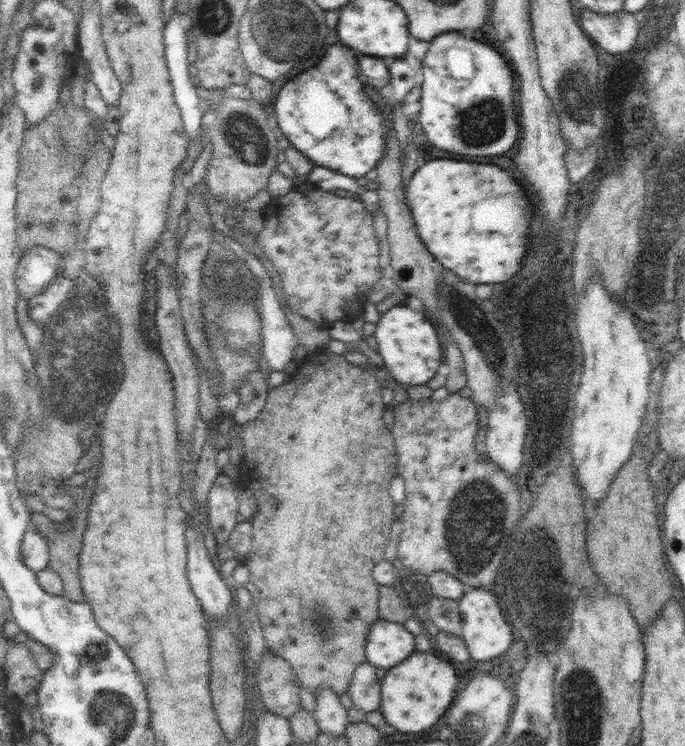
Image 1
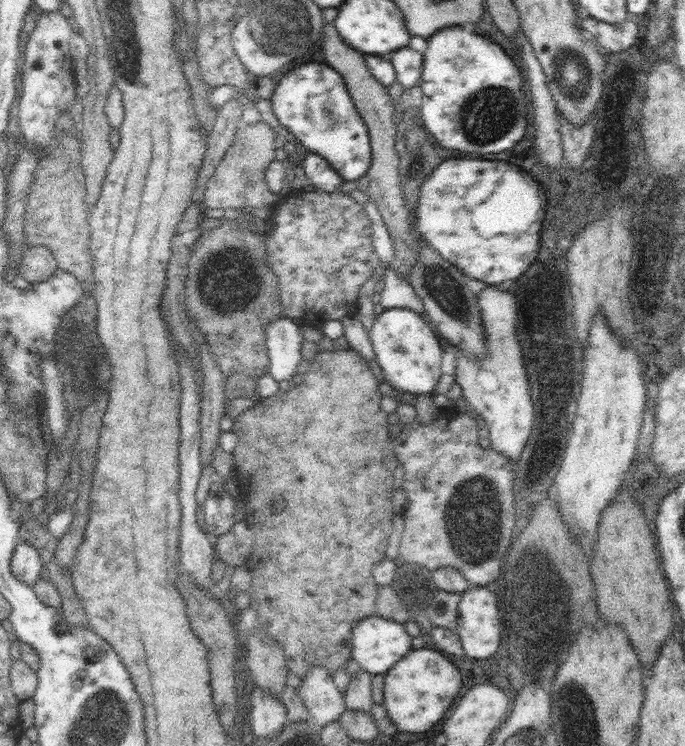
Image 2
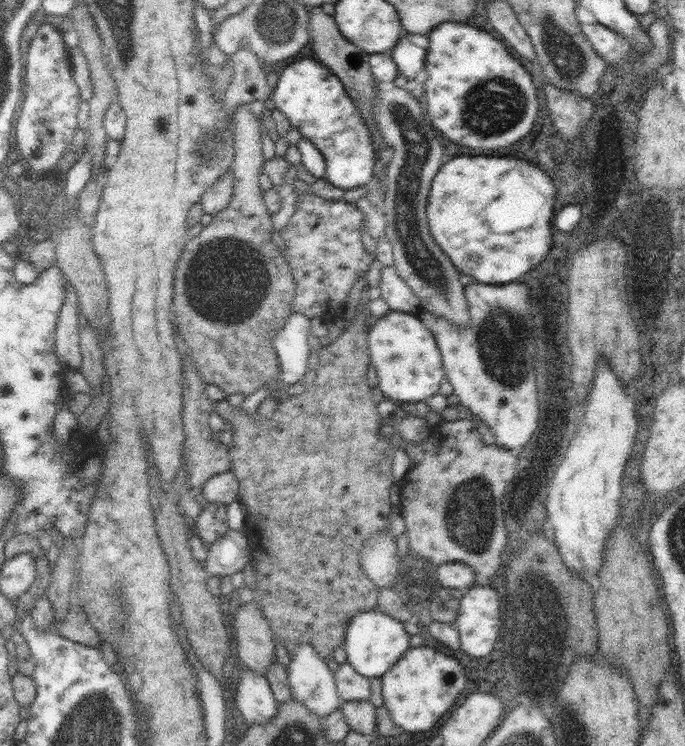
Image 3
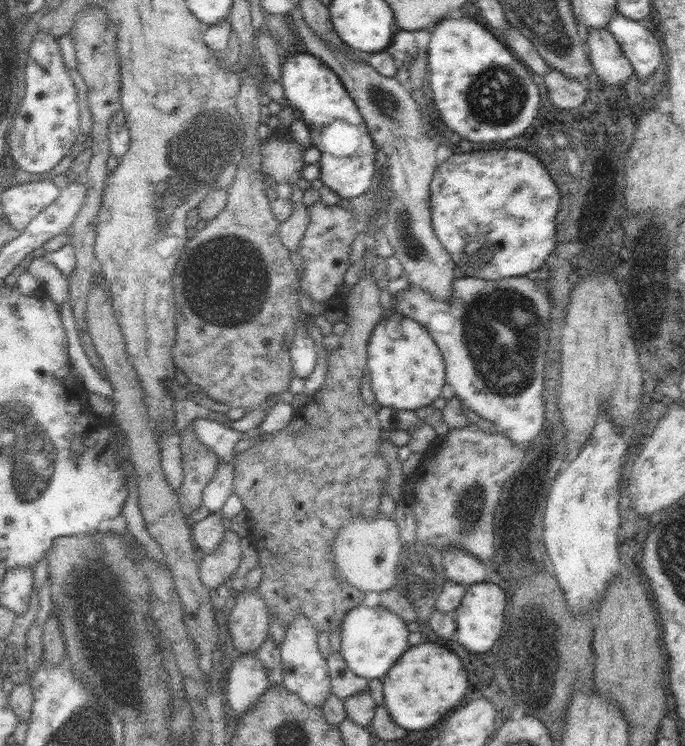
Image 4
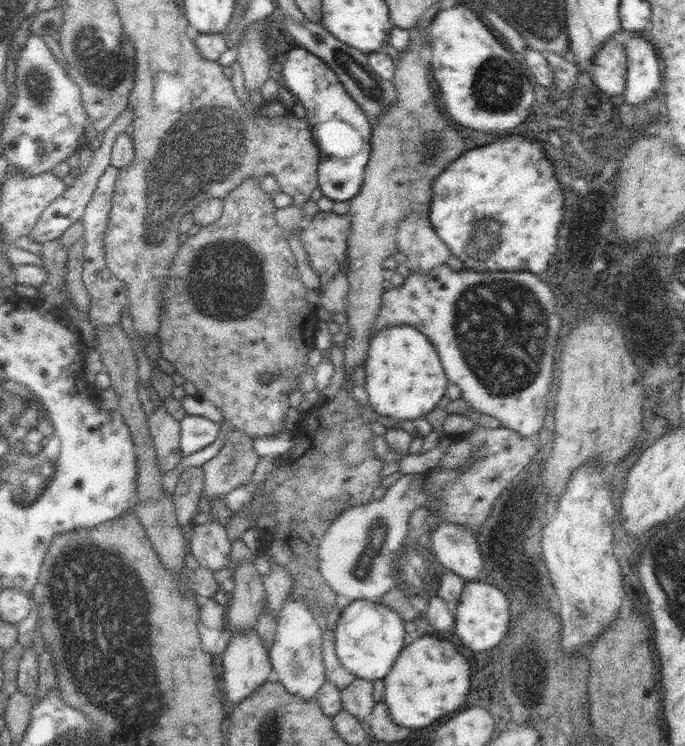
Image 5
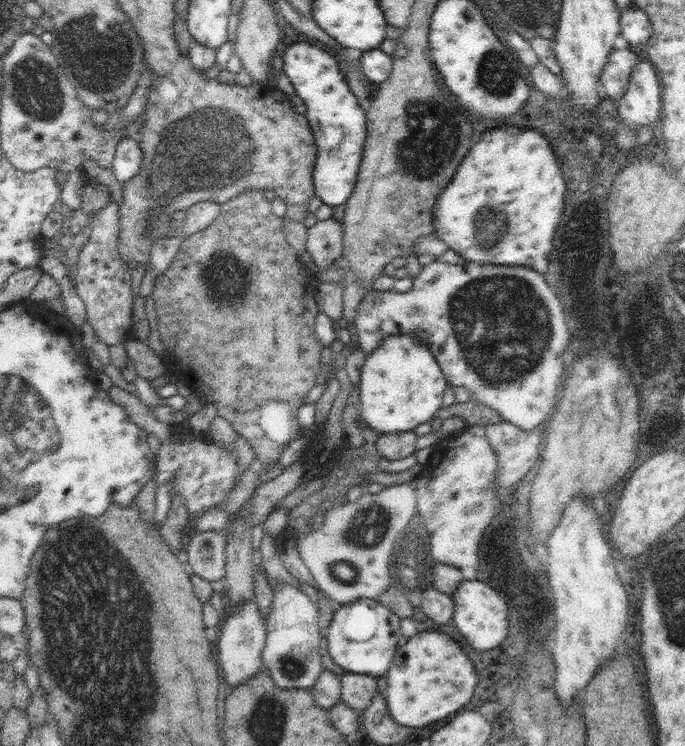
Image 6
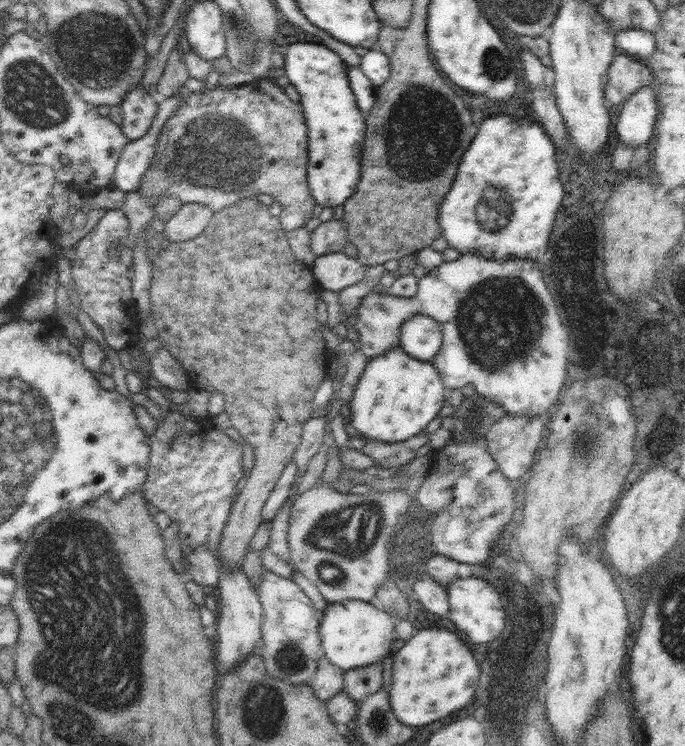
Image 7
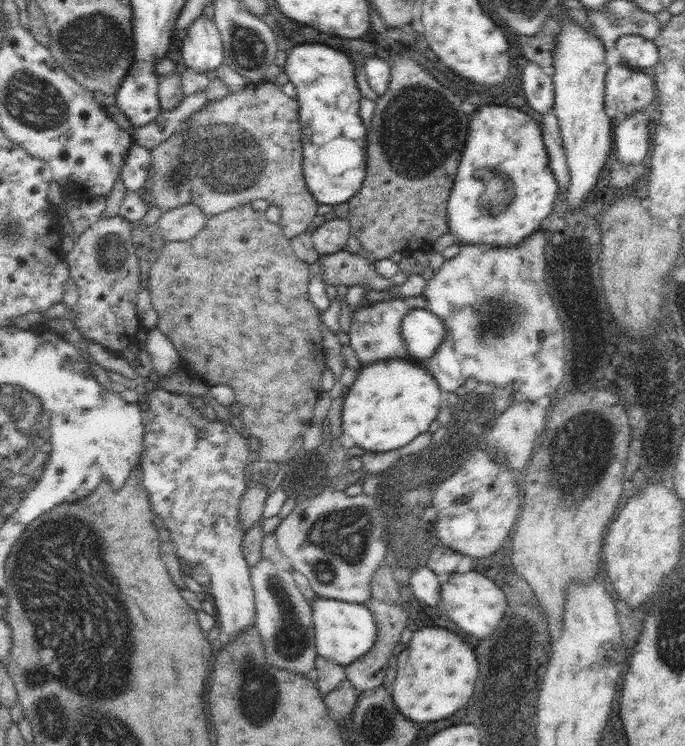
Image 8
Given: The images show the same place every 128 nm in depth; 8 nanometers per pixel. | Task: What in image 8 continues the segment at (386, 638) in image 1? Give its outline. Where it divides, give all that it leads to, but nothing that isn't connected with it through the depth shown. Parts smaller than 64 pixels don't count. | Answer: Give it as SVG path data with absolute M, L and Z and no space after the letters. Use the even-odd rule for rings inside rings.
M317 597L312 601L312 620L315 630L317 653L324 658L346 667L374 647L378 625L374 613L365 603L346 602Z

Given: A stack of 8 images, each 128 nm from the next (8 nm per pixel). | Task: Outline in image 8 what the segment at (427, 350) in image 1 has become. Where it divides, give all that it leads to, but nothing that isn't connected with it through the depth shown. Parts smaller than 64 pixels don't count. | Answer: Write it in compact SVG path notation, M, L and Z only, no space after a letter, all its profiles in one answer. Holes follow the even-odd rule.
M411 356L404 359L377 360L362 366L359 370L359 376L356 376L356 380L349 387L342 408L342 434L351 436L355 445L366 451L380 452L402 448L430 428L430 424L436 420L436 416L442 408L440 398L442 398L442 390L440 390L434 375Z

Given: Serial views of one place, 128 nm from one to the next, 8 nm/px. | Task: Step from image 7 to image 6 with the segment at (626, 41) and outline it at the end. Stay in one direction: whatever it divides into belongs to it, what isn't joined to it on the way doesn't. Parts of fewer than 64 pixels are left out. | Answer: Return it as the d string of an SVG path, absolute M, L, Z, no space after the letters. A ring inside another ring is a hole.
M636 3L619 12L619 24L621 35L632 46L646 45L652 35L650 19Z

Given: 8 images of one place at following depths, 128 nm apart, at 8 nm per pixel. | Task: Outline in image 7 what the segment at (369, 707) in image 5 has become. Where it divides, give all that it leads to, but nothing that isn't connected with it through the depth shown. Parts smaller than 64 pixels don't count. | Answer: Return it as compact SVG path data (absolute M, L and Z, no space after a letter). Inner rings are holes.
M382 660L370 668L356 668L345 671L343 691L350 694L350 698L360 702L363 698L384 688L382 685Z

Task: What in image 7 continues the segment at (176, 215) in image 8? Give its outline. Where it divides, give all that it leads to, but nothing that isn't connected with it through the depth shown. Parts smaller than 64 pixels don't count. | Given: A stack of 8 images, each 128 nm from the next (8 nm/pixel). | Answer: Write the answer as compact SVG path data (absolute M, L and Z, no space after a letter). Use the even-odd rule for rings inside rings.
M186 202L166 222L162 234L169 242L195 239L205 231L213 213L208 202Z

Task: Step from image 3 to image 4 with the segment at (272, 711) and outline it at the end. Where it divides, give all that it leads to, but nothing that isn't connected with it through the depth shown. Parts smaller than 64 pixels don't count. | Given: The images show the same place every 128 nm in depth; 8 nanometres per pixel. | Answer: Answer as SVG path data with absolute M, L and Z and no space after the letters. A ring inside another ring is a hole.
M240 654L234 658L228 670L226 696L230 708L238 716L244 716L254 708L268 688L268 674L257 654Z

